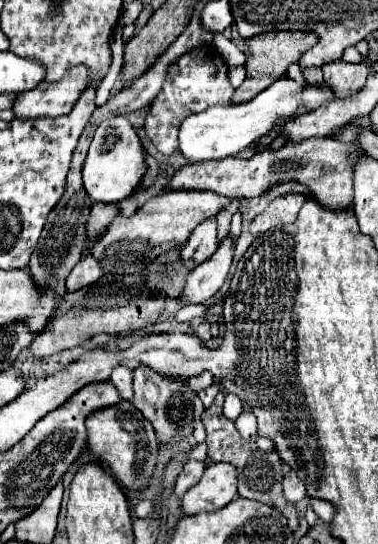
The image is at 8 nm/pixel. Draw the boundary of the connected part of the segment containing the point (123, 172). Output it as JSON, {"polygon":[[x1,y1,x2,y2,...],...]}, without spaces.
{"polygon":[[112,117,104,121,92,139,82,175,84,189,90,199,100,203,120,203,128,199,128,195,136,193,146,173,146,149,140,143,136,129,130,125,126,117]]}

